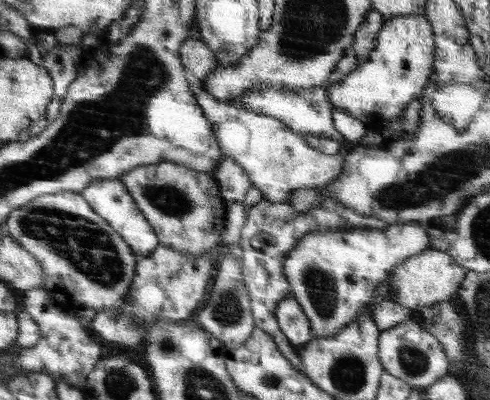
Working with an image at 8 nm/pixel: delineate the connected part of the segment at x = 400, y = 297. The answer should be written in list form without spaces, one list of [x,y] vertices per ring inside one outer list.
[[[427,249],[400,263],[386,279],[395,286],[393,302],[414,310],[414,314],[418,315],[418,312],[431,304],[452,299],[460,289],[467,271],[463,266],[456,264],[456,261],[445,252]]]

